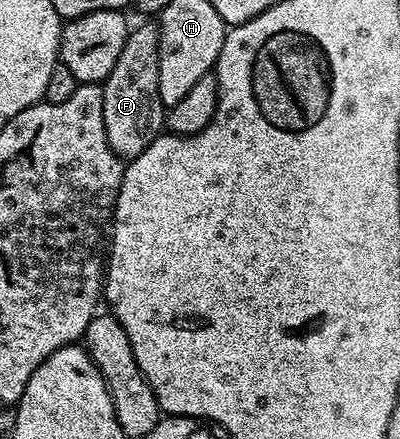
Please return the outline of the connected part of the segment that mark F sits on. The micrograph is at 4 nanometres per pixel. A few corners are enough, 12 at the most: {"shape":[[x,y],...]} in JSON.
{"shape":[[132,26],[101,85],[107,143],[122,159],[166,128],[161,31]]}

